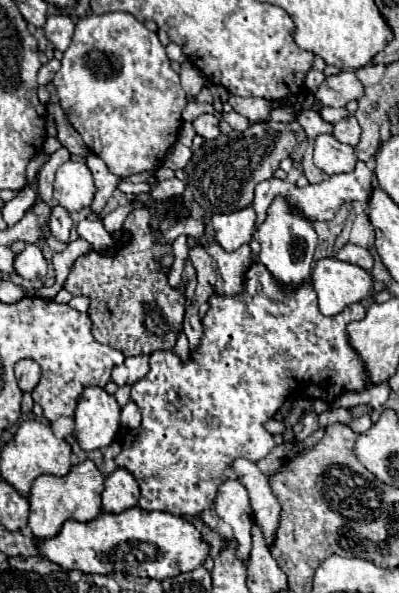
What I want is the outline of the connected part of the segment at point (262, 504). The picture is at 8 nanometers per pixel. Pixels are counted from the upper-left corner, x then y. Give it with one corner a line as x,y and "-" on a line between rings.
238,458
232,464
232,468
238,476
238,482
248,490
254,522
262,528
266,546
274,544
274,532
278,530
278,520
280,520
280,504
270,490
268,476
258,470
256,462
244,458

